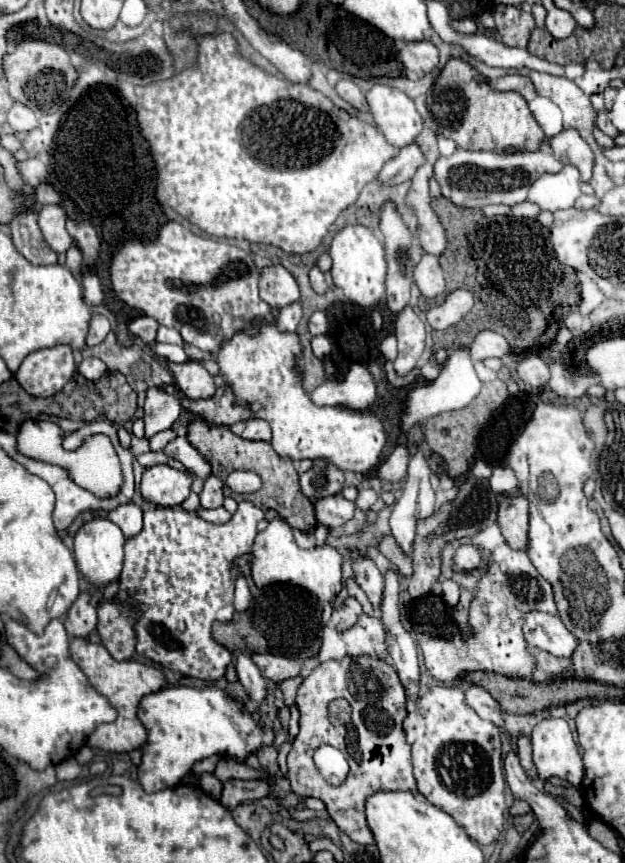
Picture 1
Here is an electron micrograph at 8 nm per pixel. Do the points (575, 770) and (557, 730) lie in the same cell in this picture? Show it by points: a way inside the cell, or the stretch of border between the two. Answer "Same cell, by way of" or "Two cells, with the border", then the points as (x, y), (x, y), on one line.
Same cell, by way of (563, 751)

